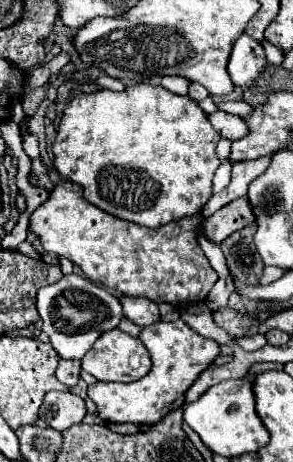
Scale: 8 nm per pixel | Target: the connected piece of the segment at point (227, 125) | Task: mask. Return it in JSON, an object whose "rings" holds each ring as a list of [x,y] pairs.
{"rings":[[[217,110],[213,114],[209,114],[209,122],[215,126],[215,130],[229,140],[239,140],[243,136],[247,136],[247,122],[241,116]]]}

